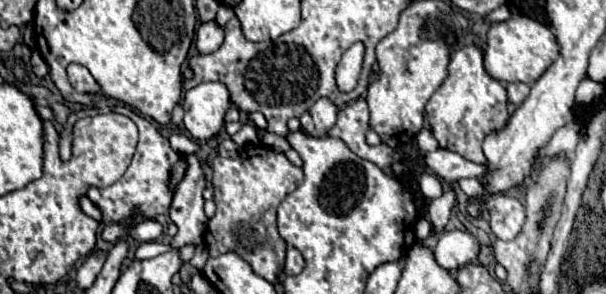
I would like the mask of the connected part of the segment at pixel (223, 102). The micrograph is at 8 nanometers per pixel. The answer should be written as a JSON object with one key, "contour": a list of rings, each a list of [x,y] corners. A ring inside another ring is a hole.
{"contour":[[[219,82],[199,84],[185,92],[185,130],[195,140],[213,138],[225,124],[225,110],[231,106],[227,88]]]}

